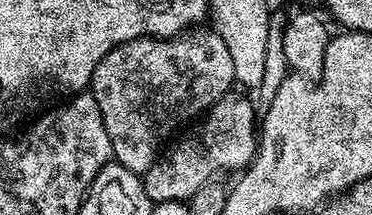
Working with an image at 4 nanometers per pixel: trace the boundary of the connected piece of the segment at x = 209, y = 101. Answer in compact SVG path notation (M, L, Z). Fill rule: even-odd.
M191 28L175 38L128 40L112 48L112 52L108 52L108 56L96 64L88 90L93 94L96 104L100 104L100 116L104 116L104 128L108 128L108 140L112 140L113 161L136 175L145 175L146 169L159 157L163 149L162 141L173 130L205 115L216 104L216 100L231 93L235 85L232 56L228 56L224 40L213 29L202 29Z

